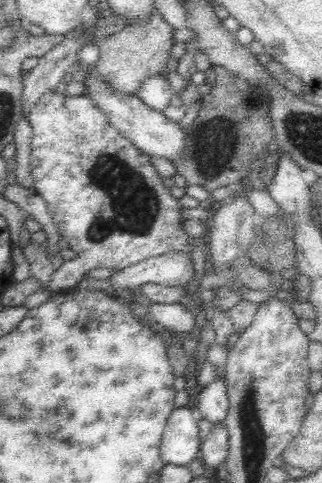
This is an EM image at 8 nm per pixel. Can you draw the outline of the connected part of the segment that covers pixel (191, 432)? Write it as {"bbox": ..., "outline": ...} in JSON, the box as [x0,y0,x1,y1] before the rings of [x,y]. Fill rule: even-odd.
{"bbox":[159,407,201,466],"outline":[[[178,407],[172,411],[168,417],[162,440],[159,446],[159,464],[173,464],[176,466],[186,466],[194,460],[200,458],[201,442],[198,436],[198,417],[196,412],[186,407]]]}

